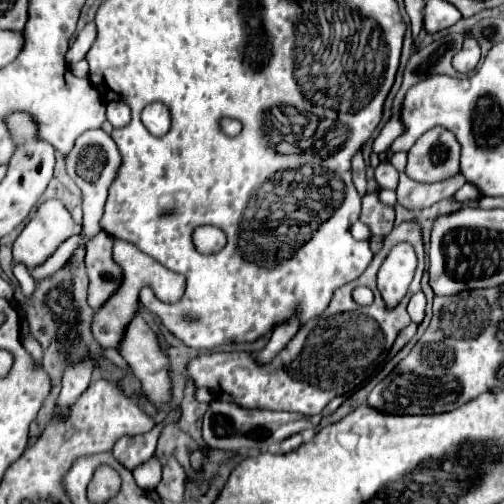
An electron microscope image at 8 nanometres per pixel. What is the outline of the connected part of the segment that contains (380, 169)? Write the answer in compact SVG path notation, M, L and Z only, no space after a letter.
M388 160L380 162L375 169L375 179L381 189L395 190L398 183L398 172Z

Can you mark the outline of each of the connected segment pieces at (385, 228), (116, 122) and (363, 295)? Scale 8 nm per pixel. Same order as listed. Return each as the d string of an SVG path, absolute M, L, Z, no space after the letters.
M367 193L363 197L363 211L361 221L371 227L373 235L387 235L393 229L395 221L395 209L389 205L383 205L377 197L377 193Z
M111 101L111 103L107 103L107 119L117 129L129 125L129 121L131 121L129 105L125 105L125 101Z
M365 286L357 287L353 291L353 299L362 306L370 305L374 299L373 292Z

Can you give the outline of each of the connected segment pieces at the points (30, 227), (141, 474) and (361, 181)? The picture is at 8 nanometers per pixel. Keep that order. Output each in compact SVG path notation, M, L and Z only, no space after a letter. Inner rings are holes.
M57 199L45 201L39 205L39 211L35 213L35 217L25 225L25 229L13 243L13 263L23 263L27 269L33 269L33 267L45 263L65 239L69 239L77 233L79 233L79 225L73 221L73 217L65 209L65 205Z
M149 459L133 469L133 477L141 489L155 489L161 481L161 463L157 459Z
M359 151L353 156L352 159L352 179L361 197L367 193L366 169L366 163L363 159L361 151Z

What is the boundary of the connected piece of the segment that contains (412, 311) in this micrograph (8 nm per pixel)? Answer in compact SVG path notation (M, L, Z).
M415 293L415 295L411 297L407 311L409 311L411 321L413 321L415 325L419 325L419 323L423 321L423 317L425 317L425 305L427 305L427 299L425 299L423 293Z

